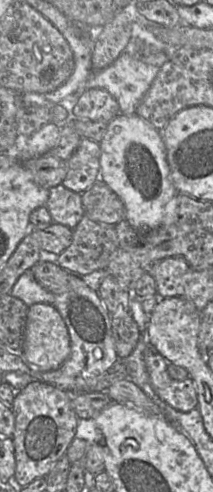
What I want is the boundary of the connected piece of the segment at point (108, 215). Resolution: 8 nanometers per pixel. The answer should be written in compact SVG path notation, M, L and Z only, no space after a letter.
M102 180L81 194L83 208L90 219L115 225L125 220L125 207L118 195Z

